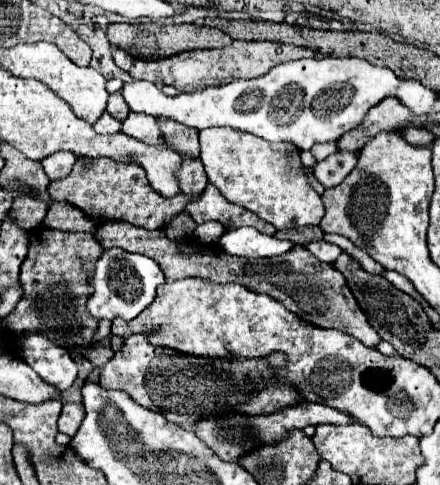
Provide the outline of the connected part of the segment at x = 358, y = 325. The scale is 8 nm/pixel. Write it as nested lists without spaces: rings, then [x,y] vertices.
[[[118,220],[104,222],[102,226],[98,226],[94,236],[102,244],[102,248],[120,246],[128,252],[150,256],[158,262],[166,282],[186,276],[200,276],[218,284],[238,282],[252,292],[262,292],[280,300],[288,310],[314,326],[342,330],[358,338],[366,346],[376,346],[380,342],[380,336],[368,324],[364,312],[358,308],[344,276],[334,266],[314,258],[314,254],[310,254],[304,246],[294,246],[286,254],[272,258],[234,258],[226,254],[220,246],[204,246],[200,242],[172,242],[170,238],[166,238],[164,230],[146,230]]]

